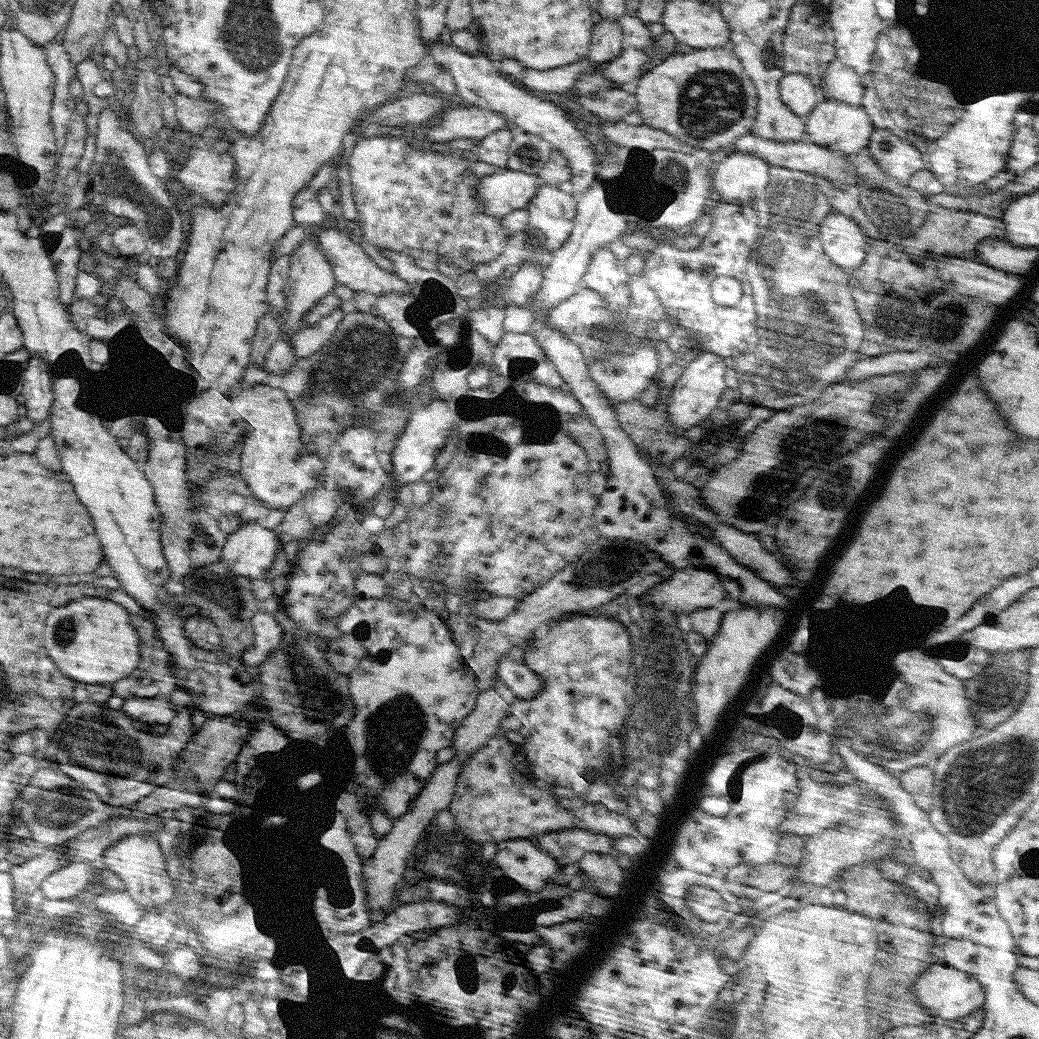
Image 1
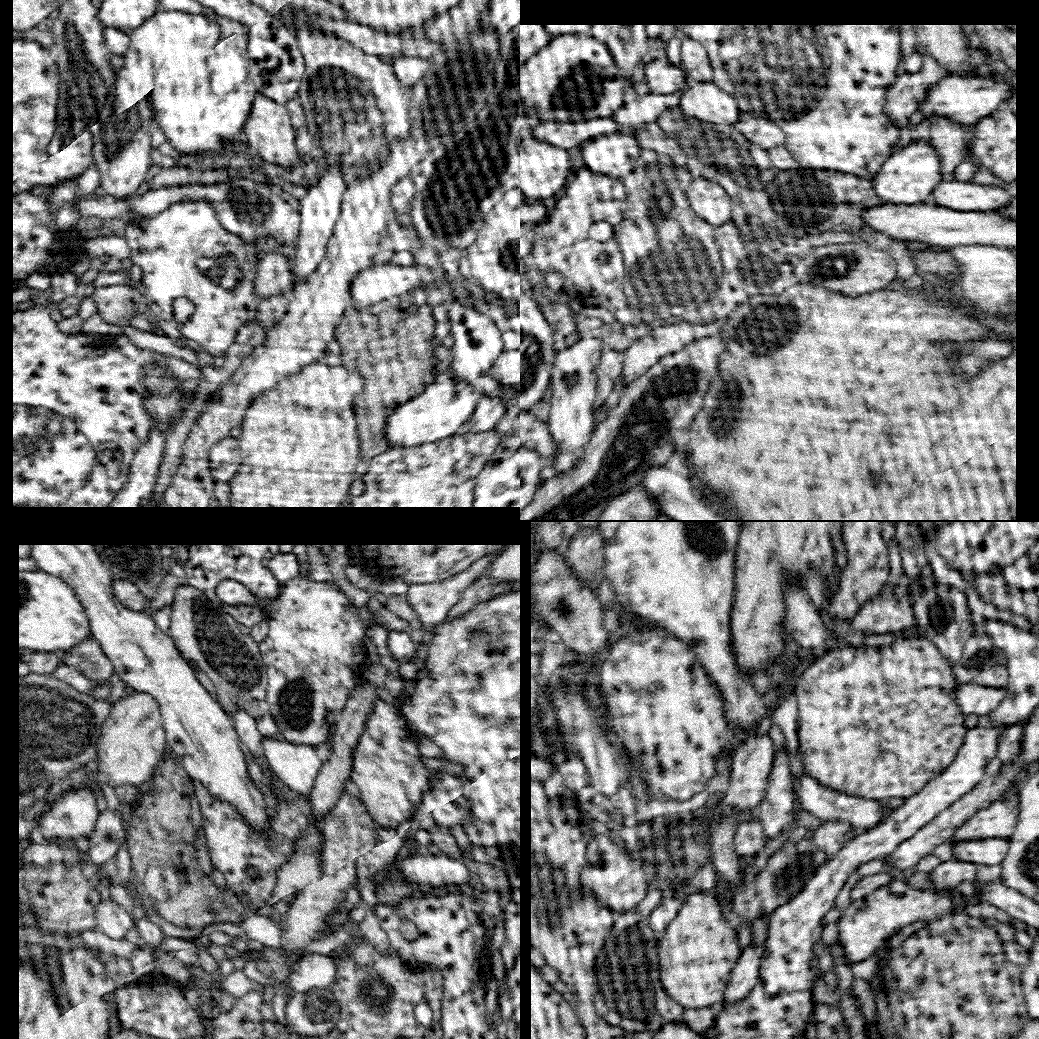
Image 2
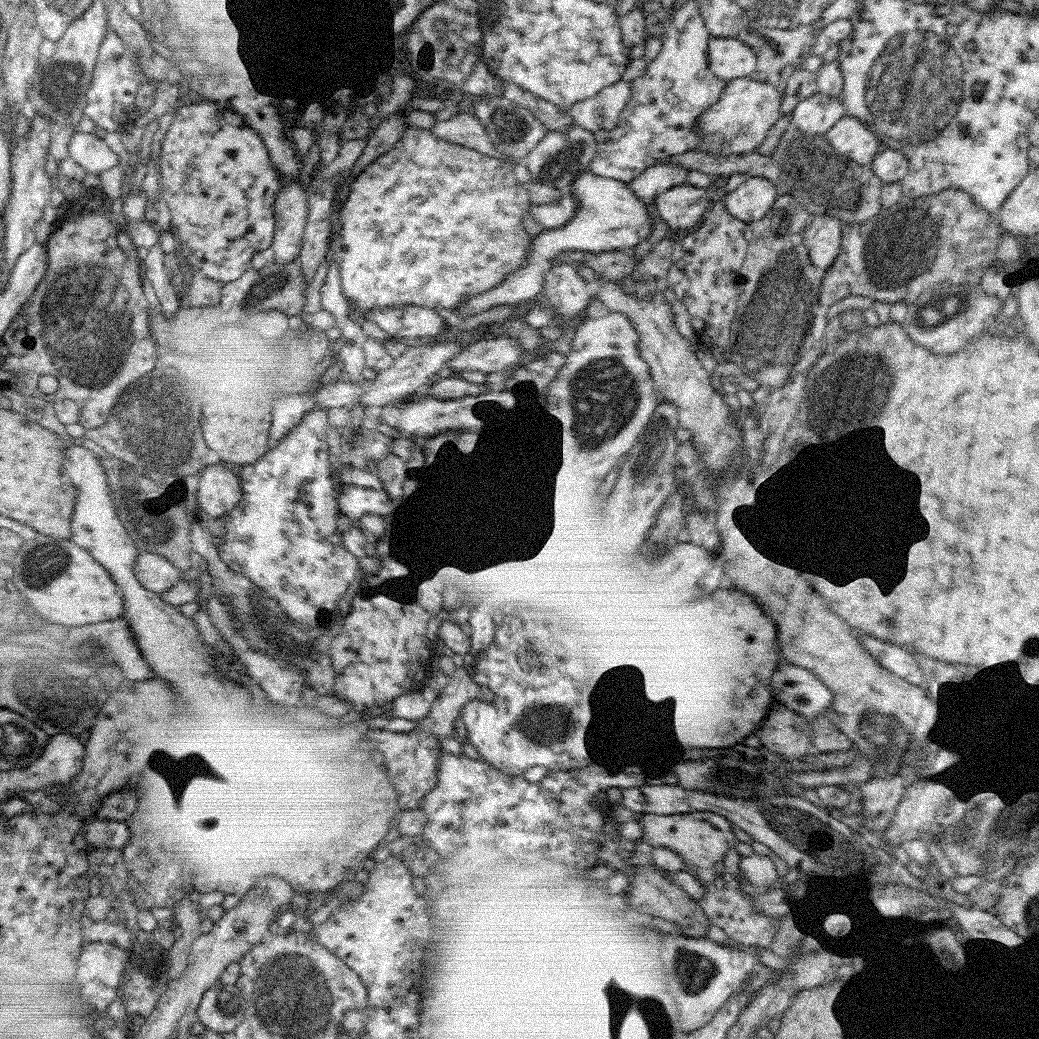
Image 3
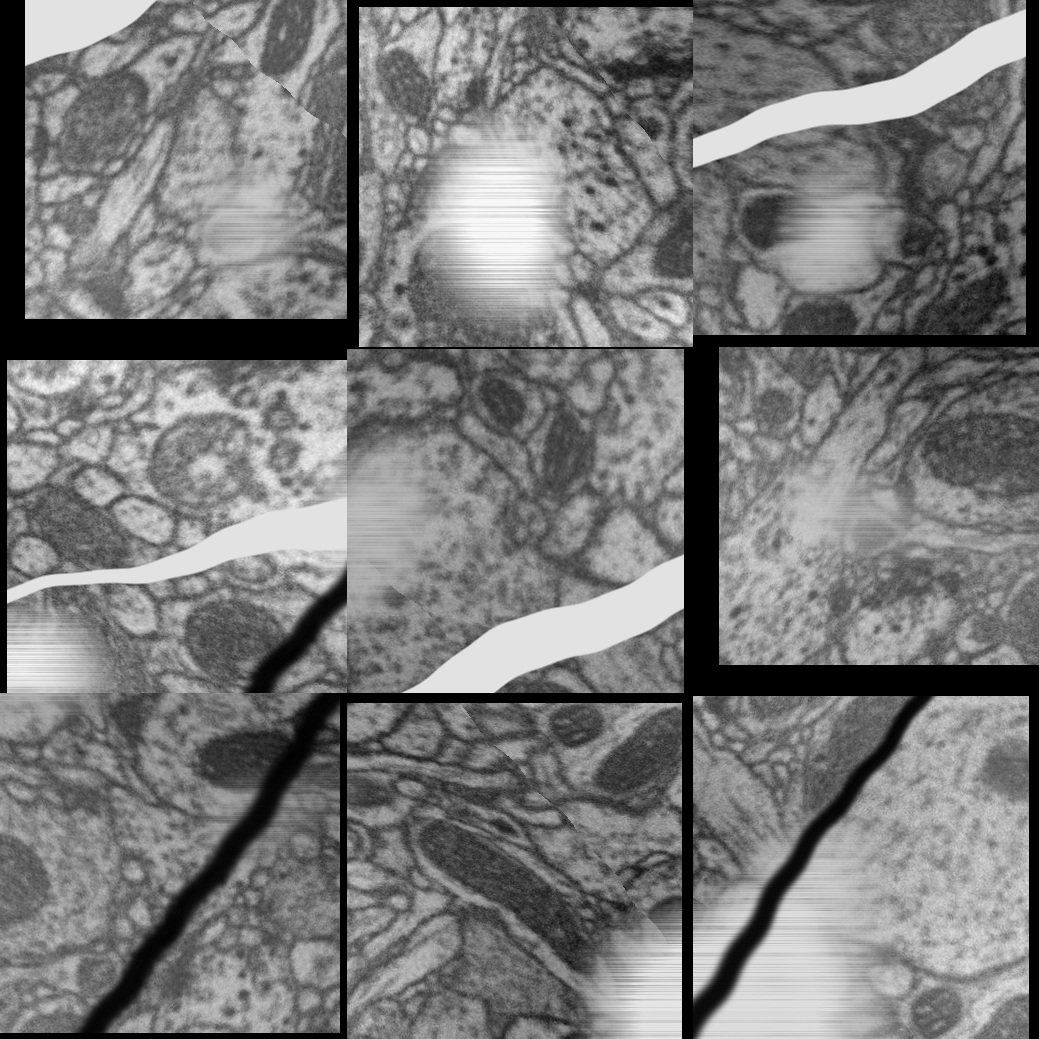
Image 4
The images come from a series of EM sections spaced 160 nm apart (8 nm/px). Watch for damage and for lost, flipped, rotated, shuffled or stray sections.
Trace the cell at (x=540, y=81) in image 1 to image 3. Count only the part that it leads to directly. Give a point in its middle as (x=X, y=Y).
(x=602, y=113)

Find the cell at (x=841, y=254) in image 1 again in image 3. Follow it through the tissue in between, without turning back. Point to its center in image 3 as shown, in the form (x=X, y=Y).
(x=824, y=236)

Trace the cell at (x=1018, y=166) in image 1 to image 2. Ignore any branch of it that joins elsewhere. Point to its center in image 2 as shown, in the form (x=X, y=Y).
(x=904, y=99)

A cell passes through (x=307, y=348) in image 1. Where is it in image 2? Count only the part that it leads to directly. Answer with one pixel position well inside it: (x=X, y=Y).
(x=778, y=810)

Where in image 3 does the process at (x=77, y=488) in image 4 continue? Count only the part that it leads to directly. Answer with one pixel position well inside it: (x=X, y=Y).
(x=820, y=114)

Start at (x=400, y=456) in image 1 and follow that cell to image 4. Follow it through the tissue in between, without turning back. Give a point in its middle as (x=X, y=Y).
(x=235, y=20)

